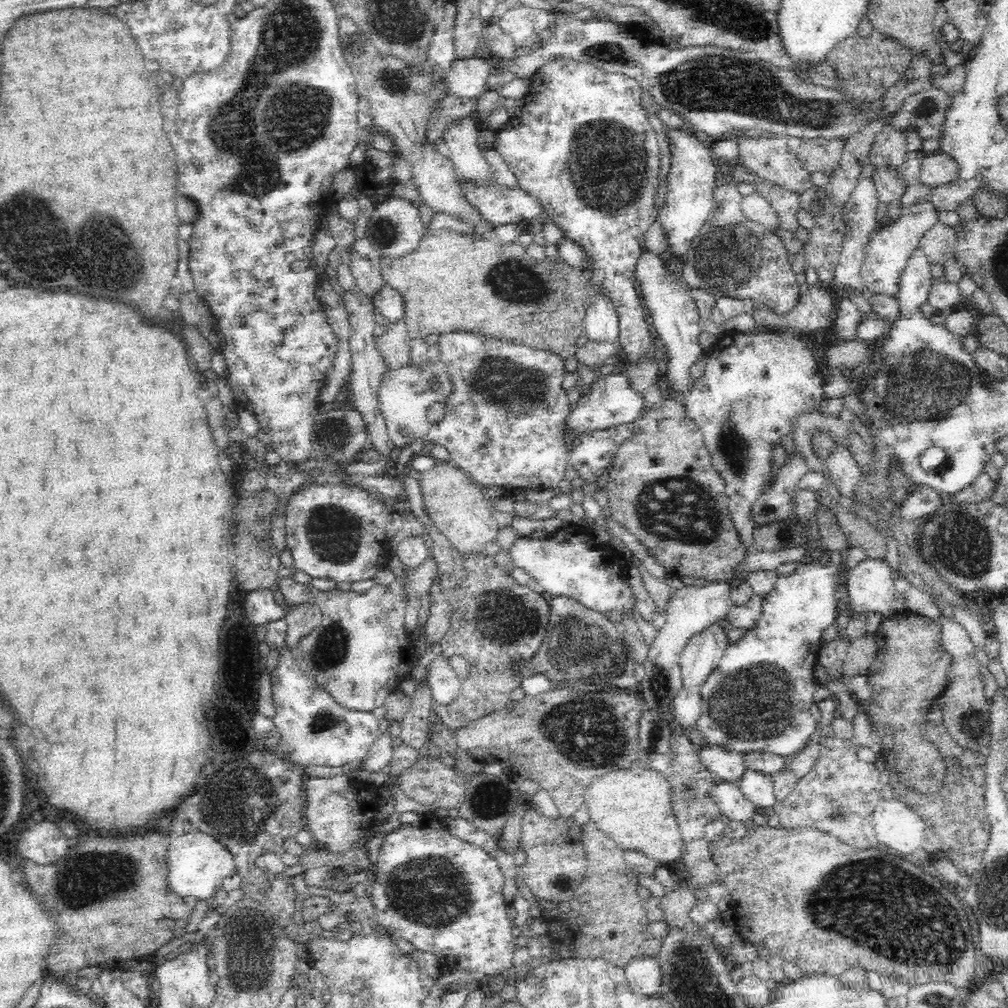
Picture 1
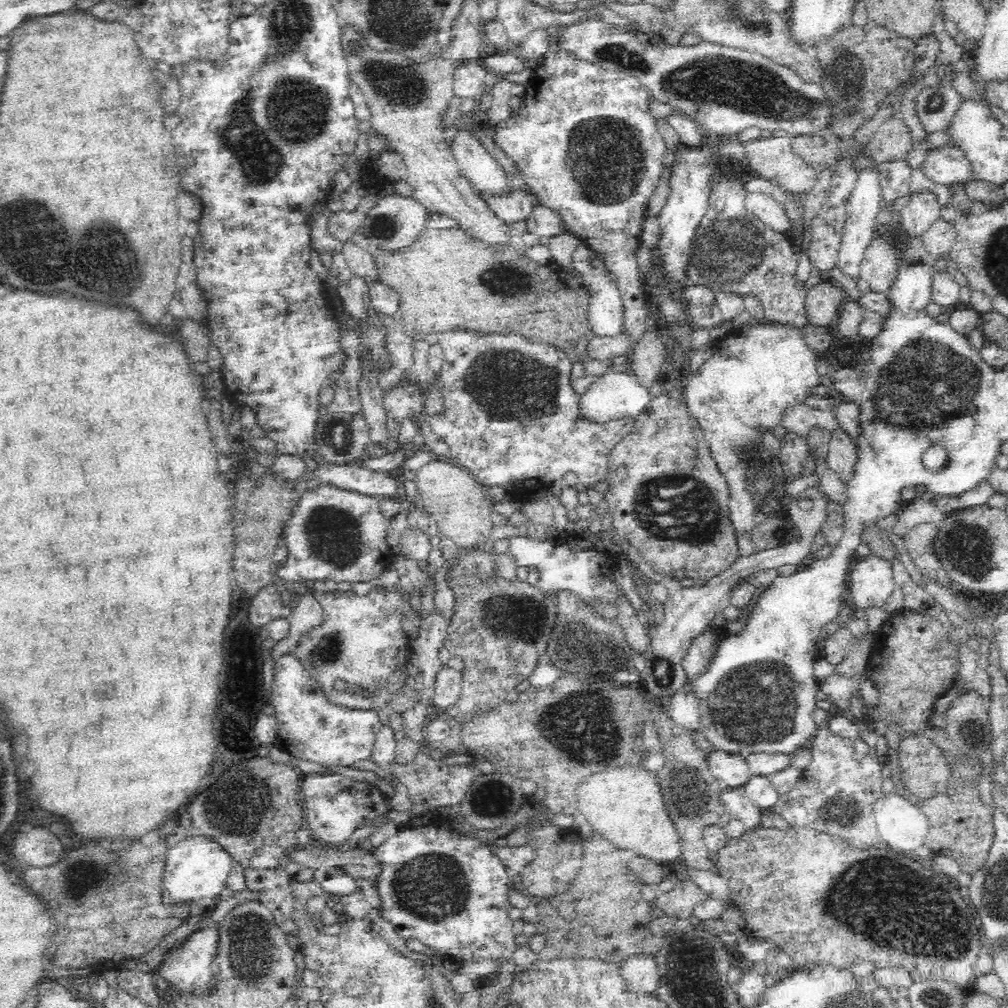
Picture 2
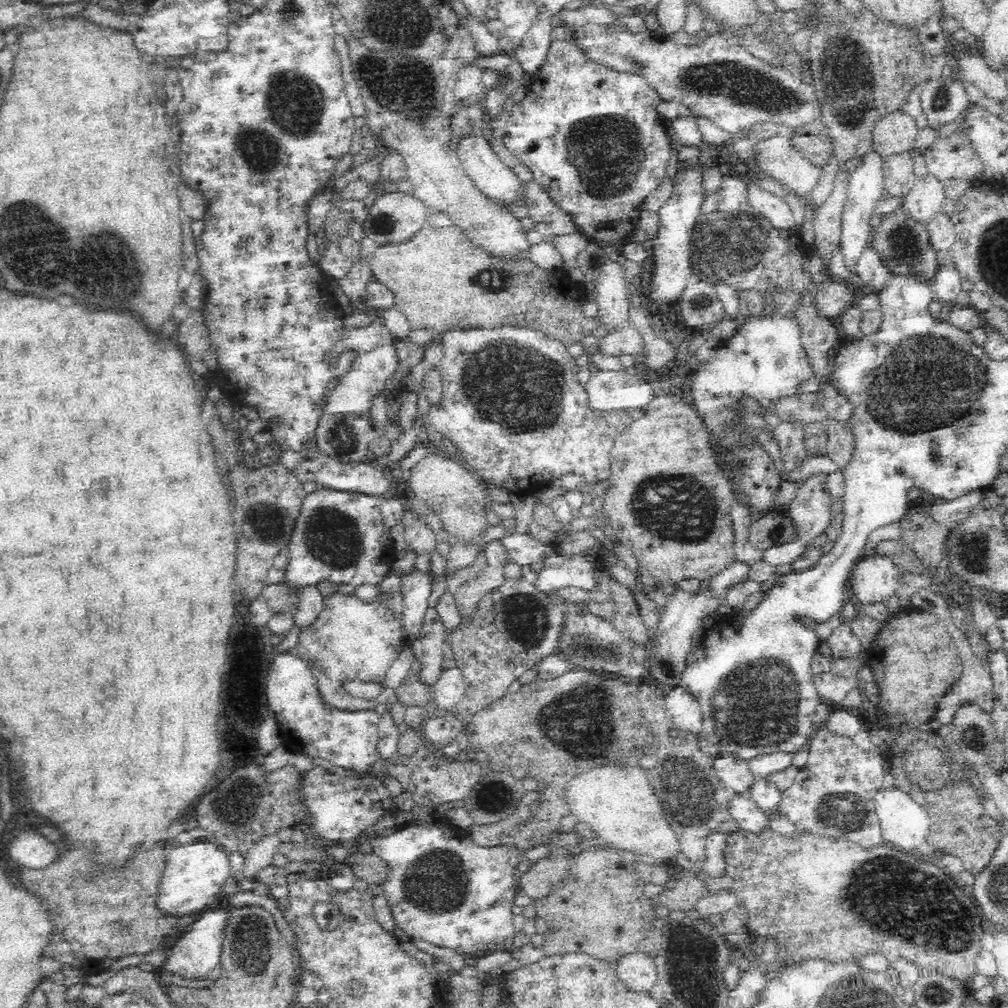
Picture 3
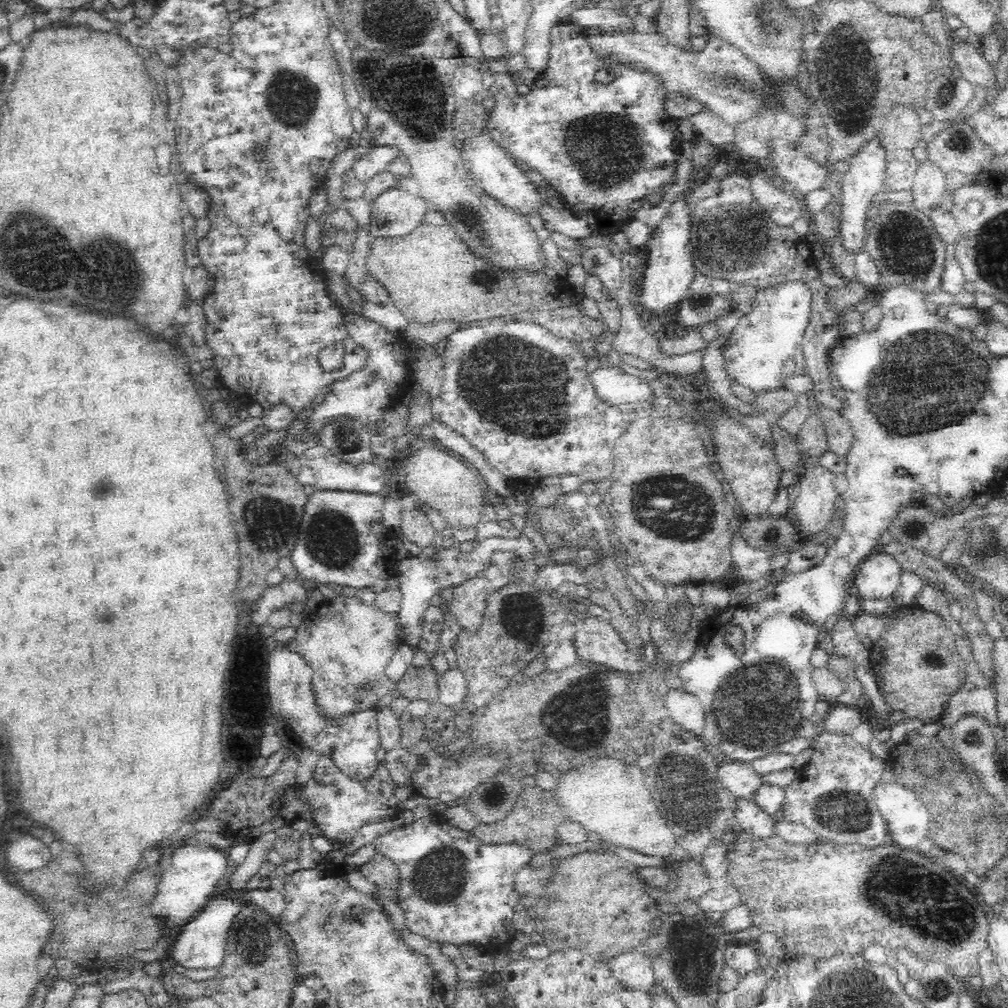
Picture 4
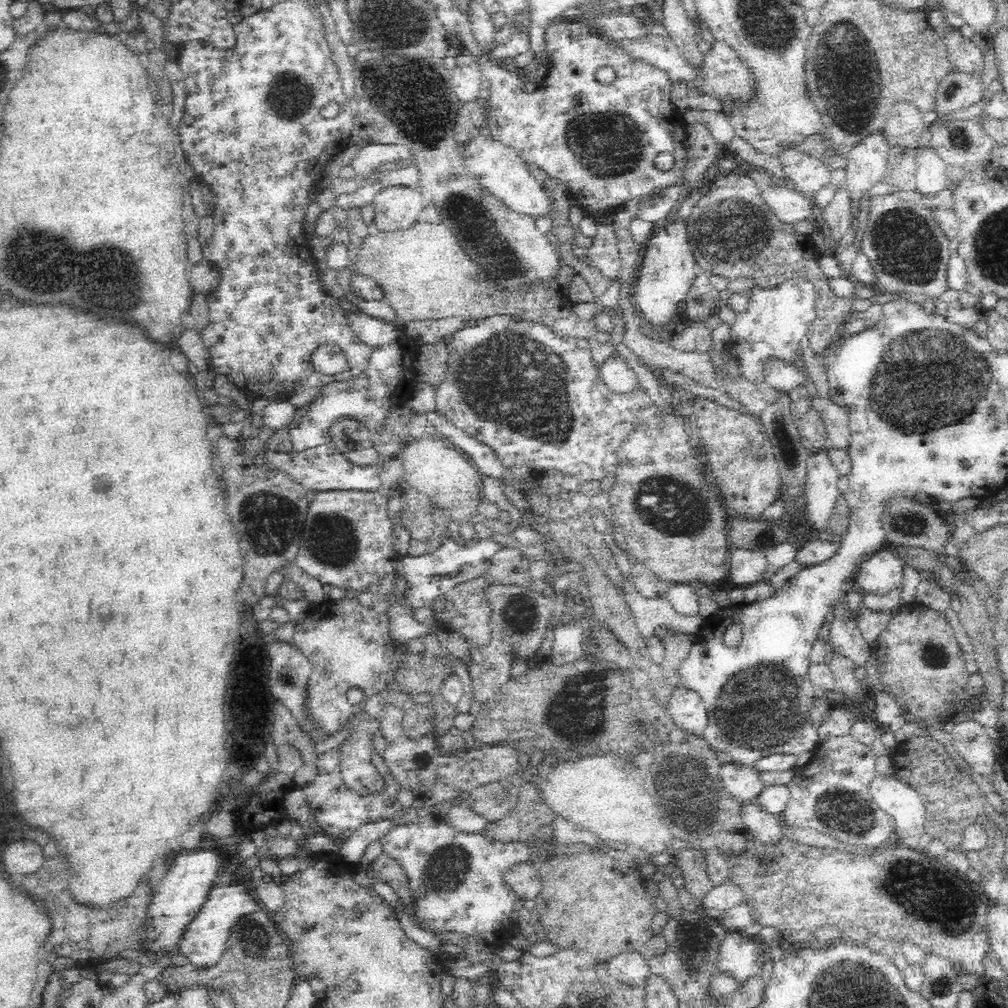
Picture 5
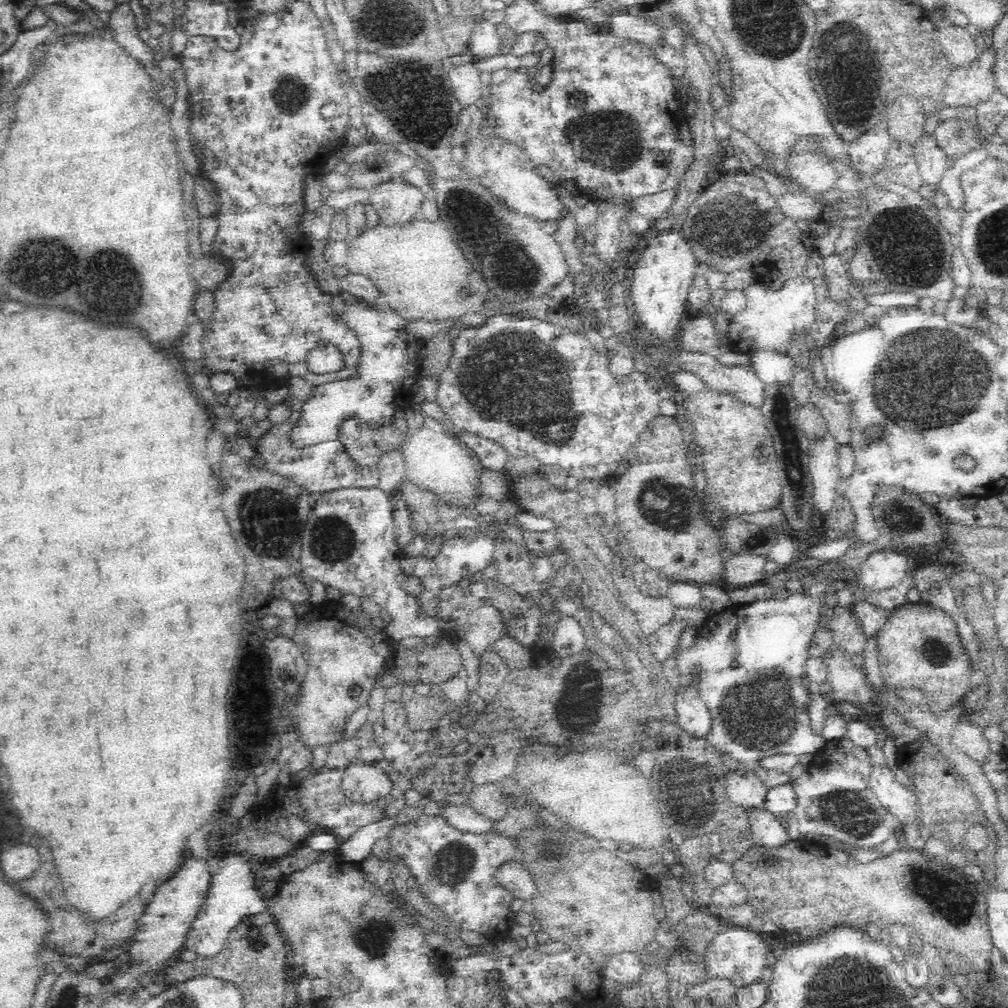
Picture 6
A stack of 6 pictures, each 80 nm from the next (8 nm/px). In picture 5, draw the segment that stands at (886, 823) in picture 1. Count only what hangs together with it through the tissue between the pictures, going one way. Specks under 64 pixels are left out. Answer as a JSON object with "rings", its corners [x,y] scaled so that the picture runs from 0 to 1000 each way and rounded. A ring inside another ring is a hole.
{"rings":[[[887,764],[887,768],[870,768],[863,777],[863,786],[869,799],[873,800],[887,815],[889,821],[890,834],[889,838],[897,839],[900,842],[912,842],[913,830],[917,827],[918,823],[918,800],[914,790],[910,784],[895,778],[895,772],[891,770],[891,764]]]}

